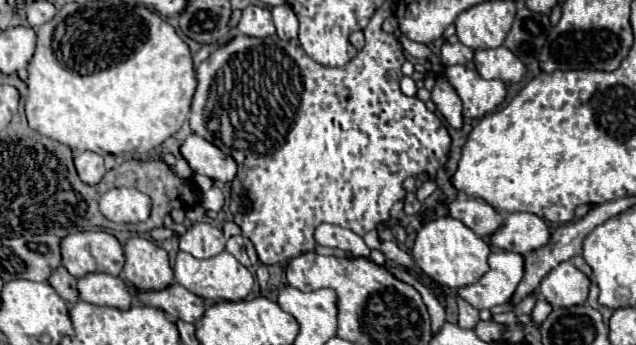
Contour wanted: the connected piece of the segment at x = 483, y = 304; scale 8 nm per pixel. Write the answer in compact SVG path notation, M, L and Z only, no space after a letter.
M512 251L490 253L490 271L474 285L458 289L458 295L476 309L492 309L512 299L524 277L524 257Z

